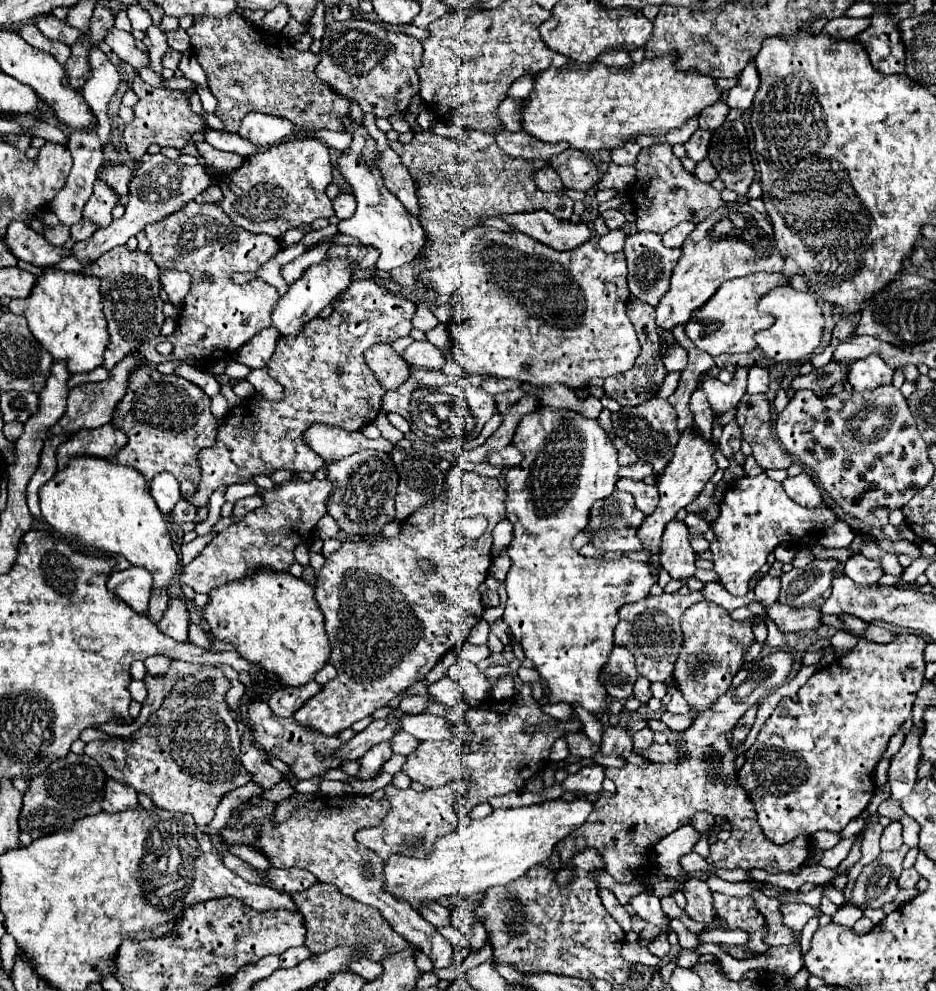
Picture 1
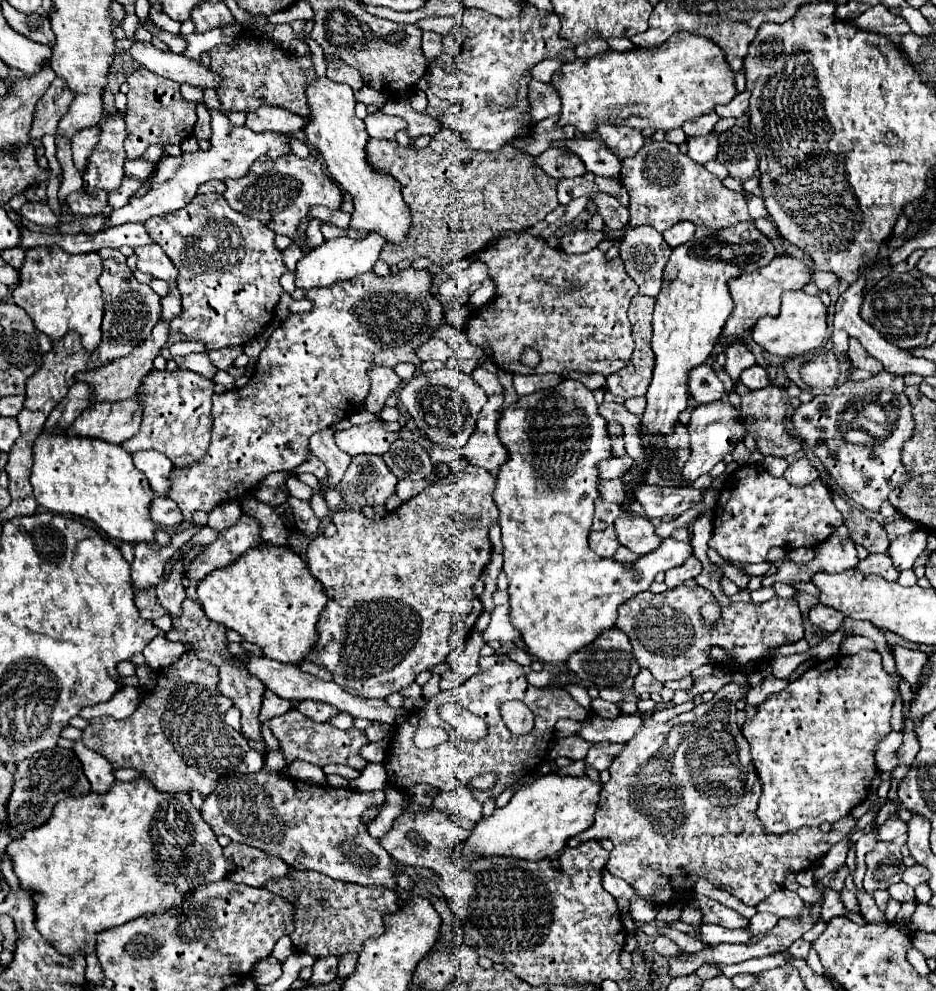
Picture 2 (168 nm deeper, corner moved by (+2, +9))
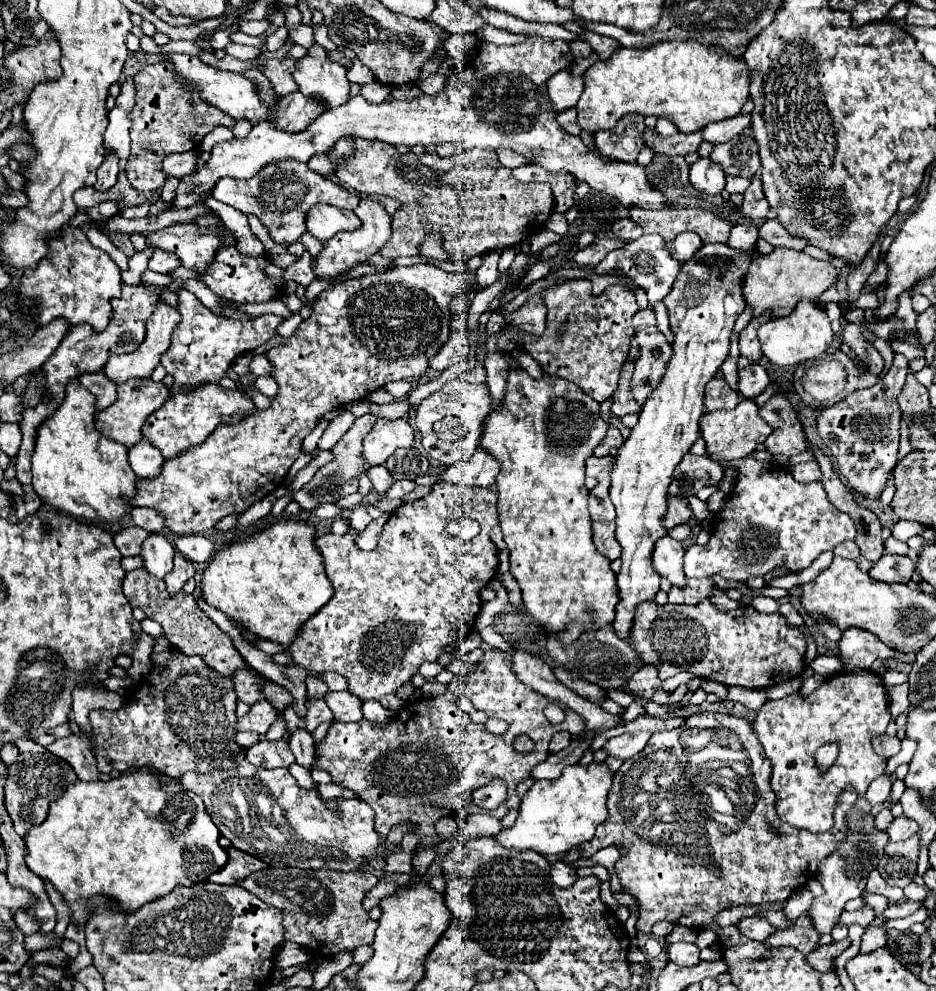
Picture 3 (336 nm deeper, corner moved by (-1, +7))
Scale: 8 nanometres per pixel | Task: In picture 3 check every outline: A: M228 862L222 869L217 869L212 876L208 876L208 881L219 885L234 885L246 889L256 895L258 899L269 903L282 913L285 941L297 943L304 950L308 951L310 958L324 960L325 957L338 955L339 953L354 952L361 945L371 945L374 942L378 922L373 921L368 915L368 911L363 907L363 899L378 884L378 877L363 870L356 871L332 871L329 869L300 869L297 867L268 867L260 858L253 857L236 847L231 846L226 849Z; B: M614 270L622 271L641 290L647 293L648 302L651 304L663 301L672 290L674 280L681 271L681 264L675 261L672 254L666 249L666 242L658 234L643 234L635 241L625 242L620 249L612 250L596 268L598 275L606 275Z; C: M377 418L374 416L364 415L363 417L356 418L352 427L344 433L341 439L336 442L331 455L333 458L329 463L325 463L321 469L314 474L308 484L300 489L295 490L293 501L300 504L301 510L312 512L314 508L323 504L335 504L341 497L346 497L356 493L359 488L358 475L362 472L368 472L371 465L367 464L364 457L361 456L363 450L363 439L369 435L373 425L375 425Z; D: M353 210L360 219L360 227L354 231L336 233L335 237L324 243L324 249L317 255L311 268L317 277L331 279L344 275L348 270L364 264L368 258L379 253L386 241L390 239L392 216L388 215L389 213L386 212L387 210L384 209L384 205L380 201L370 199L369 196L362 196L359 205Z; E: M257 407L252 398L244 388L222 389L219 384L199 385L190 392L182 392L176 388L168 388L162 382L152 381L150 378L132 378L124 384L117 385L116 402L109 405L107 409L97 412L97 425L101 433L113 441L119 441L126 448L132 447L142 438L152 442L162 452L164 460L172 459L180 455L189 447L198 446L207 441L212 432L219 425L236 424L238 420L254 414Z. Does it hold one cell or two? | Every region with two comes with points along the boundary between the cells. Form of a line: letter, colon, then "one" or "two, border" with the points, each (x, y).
A: two, border (266, 867), (250, 872), (237, 883)
B: one
C: one
D: one
E: two, border (170, 389), (170, 396), (143, 422), (141, 427), (141, 435), (143, 437)

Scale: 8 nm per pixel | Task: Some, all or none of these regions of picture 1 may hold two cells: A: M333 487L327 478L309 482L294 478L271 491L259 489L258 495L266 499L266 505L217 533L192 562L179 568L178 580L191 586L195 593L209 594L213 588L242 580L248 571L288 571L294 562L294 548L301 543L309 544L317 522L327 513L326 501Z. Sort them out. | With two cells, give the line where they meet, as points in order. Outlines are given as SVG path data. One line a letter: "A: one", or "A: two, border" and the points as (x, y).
A: one

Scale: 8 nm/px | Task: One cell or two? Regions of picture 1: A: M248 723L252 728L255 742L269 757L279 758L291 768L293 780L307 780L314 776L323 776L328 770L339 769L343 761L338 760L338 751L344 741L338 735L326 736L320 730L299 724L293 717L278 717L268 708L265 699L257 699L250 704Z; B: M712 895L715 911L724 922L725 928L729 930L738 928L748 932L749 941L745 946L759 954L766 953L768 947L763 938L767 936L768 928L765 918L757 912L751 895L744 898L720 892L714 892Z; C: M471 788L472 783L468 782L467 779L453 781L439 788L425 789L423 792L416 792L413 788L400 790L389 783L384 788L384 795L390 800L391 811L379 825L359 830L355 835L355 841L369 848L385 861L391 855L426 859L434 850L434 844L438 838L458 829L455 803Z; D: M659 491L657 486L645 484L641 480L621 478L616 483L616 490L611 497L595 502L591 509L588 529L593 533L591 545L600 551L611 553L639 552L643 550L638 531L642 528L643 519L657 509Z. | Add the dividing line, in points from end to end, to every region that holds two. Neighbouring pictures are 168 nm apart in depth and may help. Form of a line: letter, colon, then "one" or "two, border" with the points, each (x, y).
A: one
B: one
C: one
D: two, border (616, 490), (628, 492), (634, 500), (634, 505), (645, 517)

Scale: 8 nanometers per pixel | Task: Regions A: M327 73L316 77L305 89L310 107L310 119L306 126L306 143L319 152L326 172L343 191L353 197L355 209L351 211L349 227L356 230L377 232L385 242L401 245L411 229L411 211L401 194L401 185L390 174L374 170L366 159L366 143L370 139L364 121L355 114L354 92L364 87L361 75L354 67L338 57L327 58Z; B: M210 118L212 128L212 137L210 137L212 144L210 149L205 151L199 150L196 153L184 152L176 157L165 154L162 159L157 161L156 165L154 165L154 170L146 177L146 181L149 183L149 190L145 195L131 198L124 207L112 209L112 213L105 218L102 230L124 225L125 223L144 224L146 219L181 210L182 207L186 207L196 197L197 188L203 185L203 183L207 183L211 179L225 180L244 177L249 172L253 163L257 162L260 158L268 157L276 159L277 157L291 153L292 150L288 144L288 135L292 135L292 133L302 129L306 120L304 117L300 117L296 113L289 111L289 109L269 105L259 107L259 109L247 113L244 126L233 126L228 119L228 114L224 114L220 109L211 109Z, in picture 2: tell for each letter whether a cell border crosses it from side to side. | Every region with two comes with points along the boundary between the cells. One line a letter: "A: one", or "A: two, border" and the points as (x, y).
A: two, border (325, 76), (335, 82), (347, 84), (354, 91)
B: two, border (244, 126), (255, 132), (273, 131), (287, 136)

